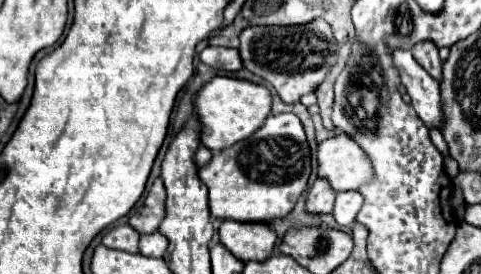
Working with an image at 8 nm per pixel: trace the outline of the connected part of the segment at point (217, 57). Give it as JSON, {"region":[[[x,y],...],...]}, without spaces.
{"region":[[[205,47],[201,51],[201,61],[213,69],[225,69],[225,71],[239,71],[243,67],[241,63],[241,55],[237,49],[229,49],[229,47]]]}

